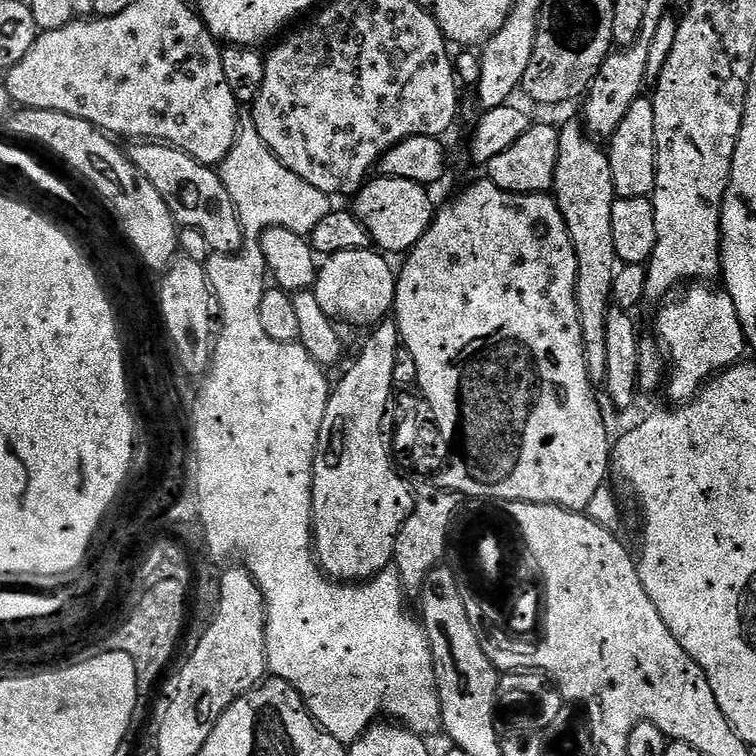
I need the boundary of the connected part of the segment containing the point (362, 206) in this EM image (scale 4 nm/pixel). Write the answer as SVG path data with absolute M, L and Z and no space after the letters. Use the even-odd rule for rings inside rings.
M377 175L369 179L354 197L356 217L366 226L373 245L381 253L400 252L407 254L426 234L432 225L434 207L432 196L427 187L418 182L410 182L406 178Z

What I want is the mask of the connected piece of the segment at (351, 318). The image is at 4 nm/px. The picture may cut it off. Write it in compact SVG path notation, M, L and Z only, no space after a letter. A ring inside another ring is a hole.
M376 250L343 252L327 257L328 264L319 269L316 277L315 294L322 310L333 322L345 320L348 324L368 324L375 326L393 311L396 303L397 273Z

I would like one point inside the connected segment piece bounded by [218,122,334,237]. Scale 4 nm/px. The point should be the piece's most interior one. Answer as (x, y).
(261, 188)

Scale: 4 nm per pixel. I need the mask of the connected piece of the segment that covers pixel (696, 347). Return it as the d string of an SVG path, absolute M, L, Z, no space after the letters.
M692 286L684 290L689 292L681 291L681 296L677 300L669 299L656 316L654 336L670 361L666 389L672 402L693 400L716 373L745 359L746 341L734 302L728 297L727 291L711 292L708 288L711 287Z

